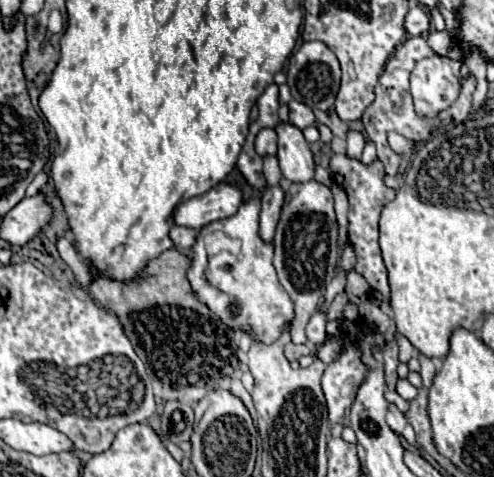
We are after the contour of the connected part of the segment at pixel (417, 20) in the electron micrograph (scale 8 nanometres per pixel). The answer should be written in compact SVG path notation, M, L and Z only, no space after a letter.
M412 4L408 16L406 16L406 30L410 36L420 36L430 30L430 14L428 10L420 8L418 4Z

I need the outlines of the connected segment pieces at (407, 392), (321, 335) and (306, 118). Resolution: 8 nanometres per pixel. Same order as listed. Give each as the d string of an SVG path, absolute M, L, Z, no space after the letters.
M398 380L398 386L396 386L396 392L404 398L404 400L414 400L418 390L408 382L408 380Z
M316 310L312 314L312 318L306 324L306 338L308 338L310 346L314 346L326 338L326 314L324 312Z
M290 100L288 108L290 108L290 124L294 124L300 130L304 130L308 126L314 126L314 122L316 122L314 120L314 112L306 104Z

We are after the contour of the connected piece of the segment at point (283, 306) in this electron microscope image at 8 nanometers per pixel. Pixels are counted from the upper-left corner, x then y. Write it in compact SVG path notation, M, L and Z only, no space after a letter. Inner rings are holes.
M270 84L264 94L258 98L260 116L250 124L250 132L246 136L246 144L238 156L238 170L252 186L254 194L248 198L234 216L218 222L210 222L198 230L198 238L190 248L190 268L186 272L188 282L196 294L196 298L206 304L230 330L248 332L256 342L272 344L278 340L288 324L294 320L294 302L290 300L288 292L278 282L274 272L272 254L274 244L266 244L258 234L258 212L260 212L260 190L266 186L266 178L262 174L262 158L254 150L254 138L262 128L276 128L280 124L278 118L278 86ZM214 232L224 232L232 240L240 240L240 252L232 254L222 250L218 254L208 254L206 250L206 236Z

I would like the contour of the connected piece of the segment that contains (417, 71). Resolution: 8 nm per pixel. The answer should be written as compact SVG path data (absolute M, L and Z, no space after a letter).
M440 56L424 58L416 64L410 76L410 90L418 116L436 118L438 112L454 104L458 98L460 66L460 62Z

